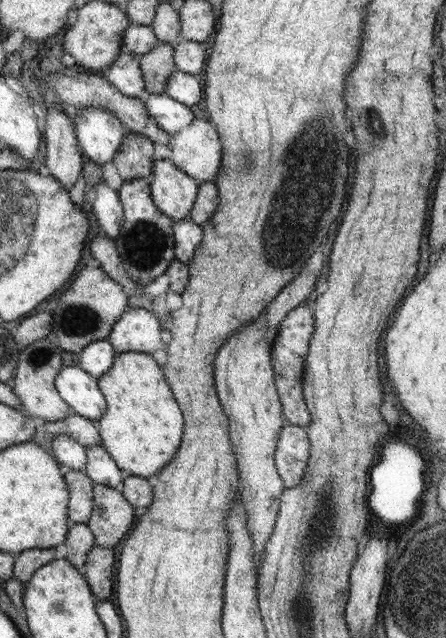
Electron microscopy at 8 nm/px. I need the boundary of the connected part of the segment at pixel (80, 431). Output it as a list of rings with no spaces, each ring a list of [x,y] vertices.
[[[71,414],[59,421],[47,422],[37,427],[32,441],[41,445],[47,437],[55,435],[69,435],[85,447],[101,444],[101,435],[94,420],[81,417],[79,414]]]

